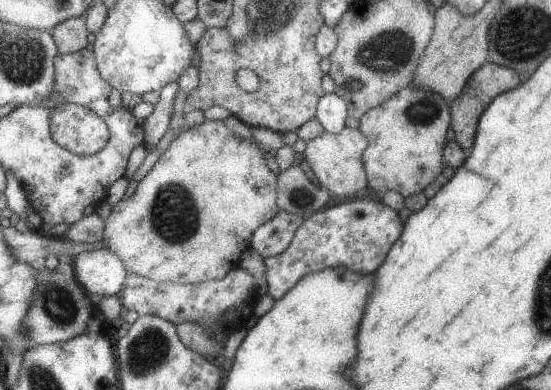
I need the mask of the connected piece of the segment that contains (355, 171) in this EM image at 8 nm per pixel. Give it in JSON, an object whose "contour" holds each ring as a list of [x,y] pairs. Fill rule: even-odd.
{"contour":[[[344,126],[339,133],[330,134],[324,131],[319,137],[308,141],[300,159],[309,163],[320,187],[327,190],[331,196],[351,197],[368,186],[368,177],[365,177],[365,166],[362,164],[362,153],[368,145],[367,138],[358,129]]]}

